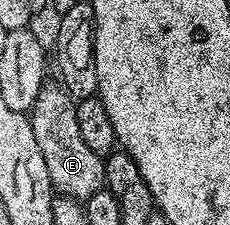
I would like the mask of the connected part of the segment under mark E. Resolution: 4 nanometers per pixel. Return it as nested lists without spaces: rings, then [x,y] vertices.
[[[45,84],[29,111],[33,136],[37,136],[37,144],[41,147],[41,156],[45,156],[45,168],[49,168],[49,180],[52,191],[64,198],[76,198],[86,203],[89,196],[104,189],[104,159],[93,148],[85,145],[84,138],[77,125],[76,99],[72,98],[62,85]]]

